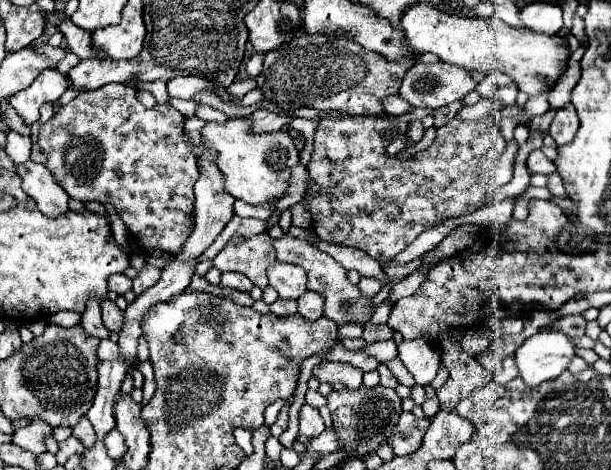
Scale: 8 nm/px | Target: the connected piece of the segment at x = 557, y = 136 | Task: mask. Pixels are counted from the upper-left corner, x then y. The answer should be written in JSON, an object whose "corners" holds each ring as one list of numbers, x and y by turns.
{"corners":[[568,103,566,107,556,111,556,117,550,125,550,135,552,139,560,145,568,145,568,141,572,141,572,137,576,135,578,129,578,117,576,117,576,109,572,103]]}

